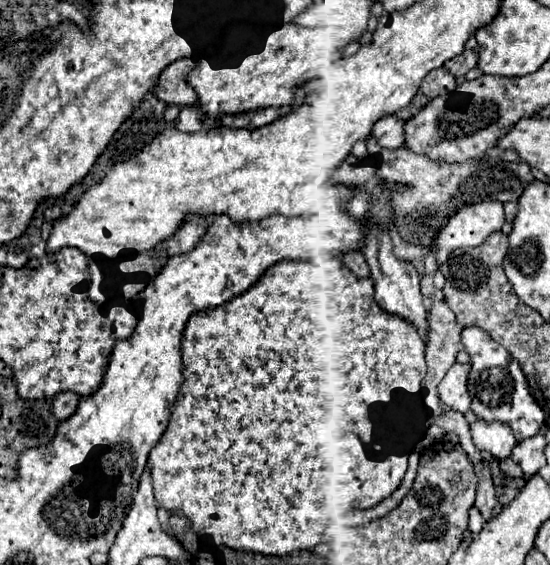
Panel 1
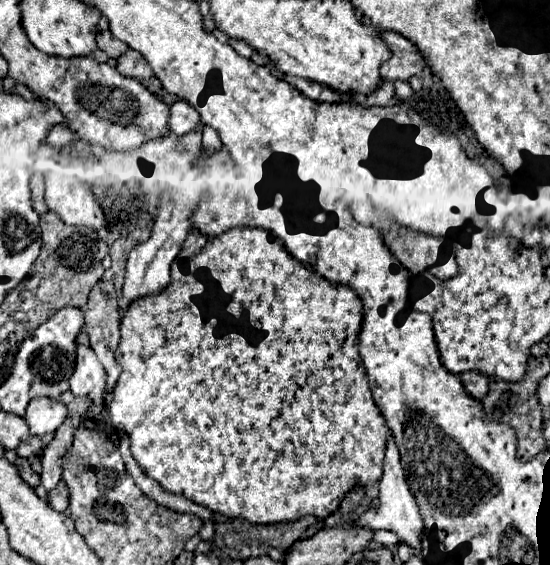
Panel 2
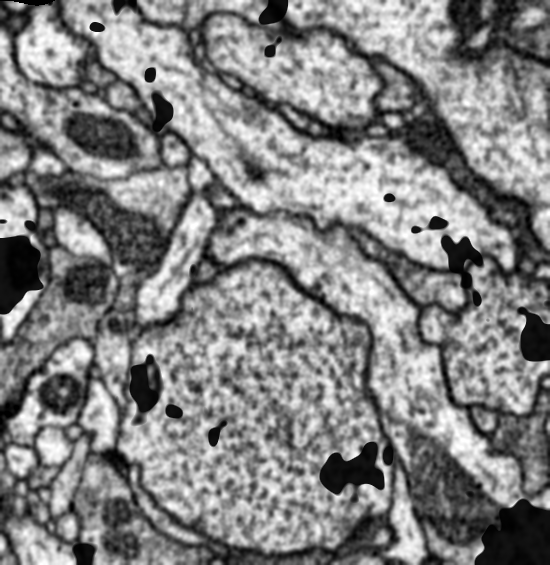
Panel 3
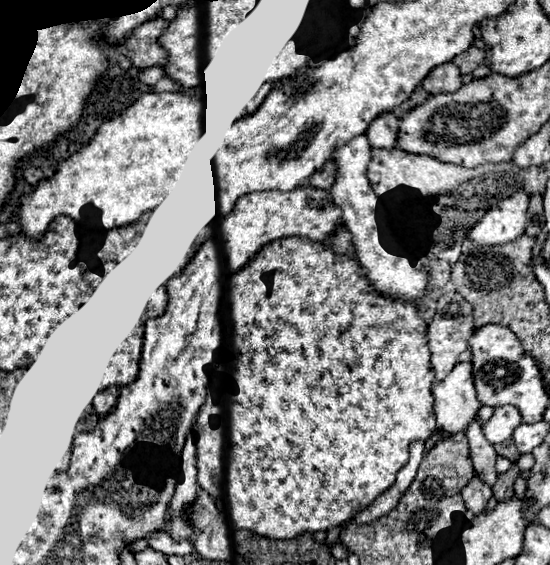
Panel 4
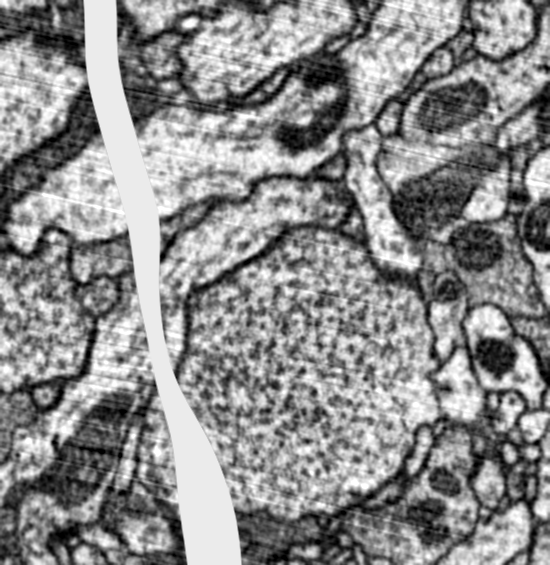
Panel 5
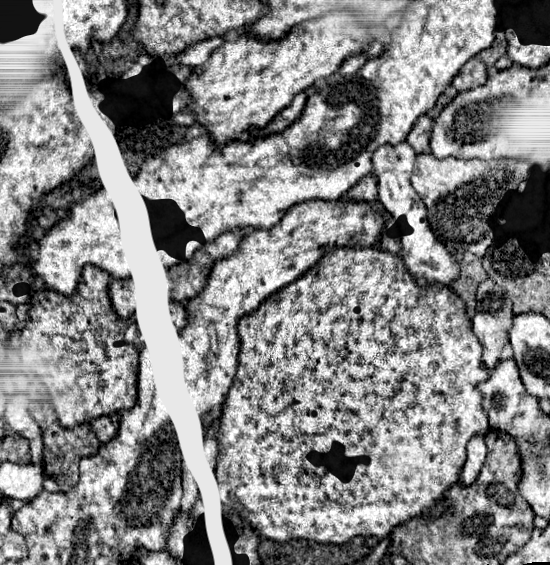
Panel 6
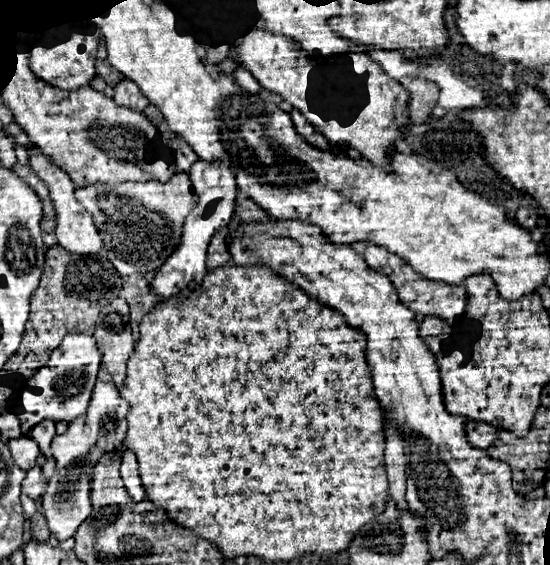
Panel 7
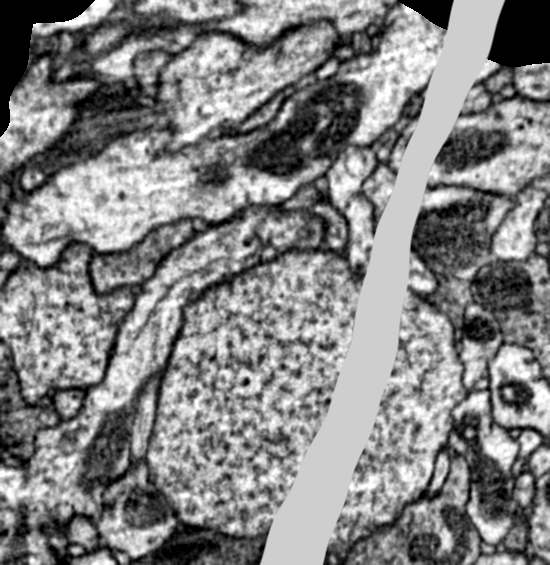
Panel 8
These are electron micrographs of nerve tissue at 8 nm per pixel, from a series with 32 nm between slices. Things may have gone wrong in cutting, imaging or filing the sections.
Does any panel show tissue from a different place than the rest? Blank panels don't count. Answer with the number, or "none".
none

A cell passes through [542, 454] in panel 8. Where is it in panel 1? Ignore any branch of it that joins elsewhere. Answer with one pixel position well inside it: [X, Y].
[530, 455]

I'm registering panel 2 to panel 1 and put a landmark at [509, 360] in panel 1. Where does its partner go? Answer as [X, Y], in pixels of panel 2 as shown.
[33, 338]

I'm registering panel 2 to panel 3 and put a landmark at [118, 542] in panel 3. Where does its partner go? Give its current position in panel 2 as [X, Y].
[109, 510]

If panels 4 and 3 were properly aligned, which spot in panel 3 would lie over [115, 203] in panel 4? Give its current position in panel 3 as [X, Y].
[431, 245]

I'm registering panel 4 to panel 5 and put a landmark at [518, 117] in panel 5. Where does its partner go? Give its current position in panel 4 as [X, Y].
[537, 137]

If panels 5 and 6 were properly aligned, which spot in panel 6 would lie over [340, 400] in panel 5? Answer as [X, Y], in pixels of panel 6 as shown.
[385, 419]

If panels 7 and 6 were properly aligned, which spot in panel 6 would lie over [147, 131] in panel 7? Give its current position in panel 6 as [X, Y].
[454, 111]

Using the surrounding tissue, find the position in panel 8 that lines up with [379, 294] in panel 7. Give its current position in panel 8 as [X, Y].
[173, 268]

